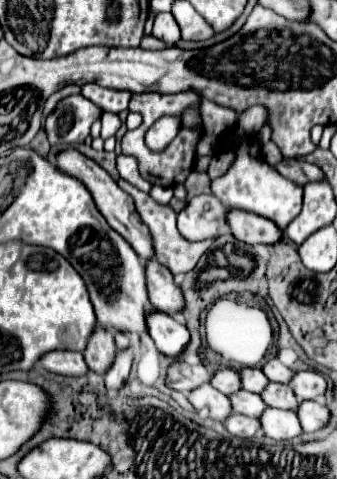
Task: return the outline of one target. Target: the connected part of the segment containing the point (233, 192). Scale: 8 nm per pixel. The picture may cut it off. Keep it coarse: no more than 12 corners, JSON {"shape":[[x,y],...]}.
{"shape":[[224,132],[234,164],[212,180],[228,208],[282,230],[300,214],[302,186],[262,158],[250,134]]}

